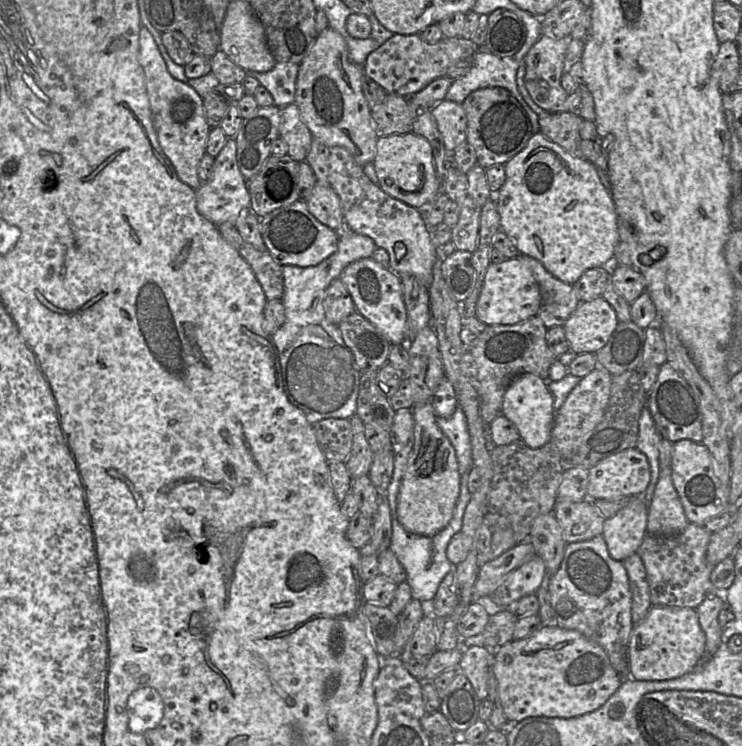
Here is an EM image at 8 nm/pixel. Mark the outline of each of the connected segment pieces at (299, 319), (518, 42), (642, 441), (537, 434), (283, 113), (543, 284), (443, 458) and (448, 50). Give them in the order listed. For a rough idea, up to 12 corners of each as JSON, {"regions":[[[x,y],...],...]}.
{"regions":[[[349,231],[312,267],[282,266],[272,335],[289,401],[310,424],[356,414],[360,370],[325,292],[371,257]],[[512,11],[488,15],[485,46],[513,57],[527,30]],[[648,408],[639,417],[635,448],[646,456],[650,480],[641,495],[648,506],[660,473],[659,432]],[[526,373],[507,388],[501,414],[530,448],[550,440],[547,380]],[[295,103],[280,109],[280,138],[305,161],[313,136]],[[520,255],[539,286],[537,315],[563,326],[580,304],[573,286]],[[431,402],[412,412],[413,447],[395,509],[429,537],[460,494],[455,450]],[[394,34],[363,73],[387,94],[408,97],[478,48],[461,36],[429,44]]]}

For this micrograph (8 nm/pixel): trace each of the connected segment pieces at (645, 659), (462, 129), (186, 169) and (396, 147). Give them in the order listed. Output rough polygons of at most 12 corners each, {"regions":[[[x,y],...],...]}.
{"regions":[[[652,606],[633,626],[629,676],[669,680],[702,660],[697,611]],[[461,104],[431,108],[447,153],[466,142]],[[139,33],[159,144],[197,190],[211,131],[204,99],[173,78],[153,36]],[[378,138],[373,166],[390,197],[420,208],[443,193],[431,146]]]}

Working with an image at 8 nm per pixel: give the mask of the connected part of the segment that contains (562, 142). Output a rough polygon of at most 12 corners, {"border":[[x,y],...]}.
{"border":[[578,112],[543,113],[540,133],[580,157]]}

